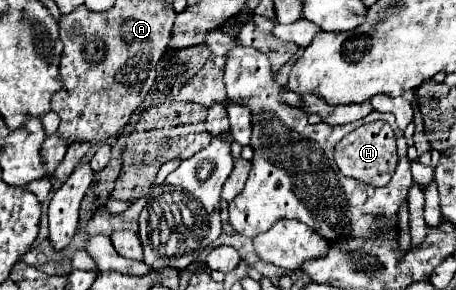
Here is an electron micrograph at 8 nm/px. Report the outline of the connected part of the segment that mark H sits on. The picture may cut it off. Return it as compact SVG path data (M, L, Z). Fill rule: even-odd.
M371 122L355 128L335 146L335 164L339 170L369 186L387 186L397 166L397 144L393 128L387 122Z

